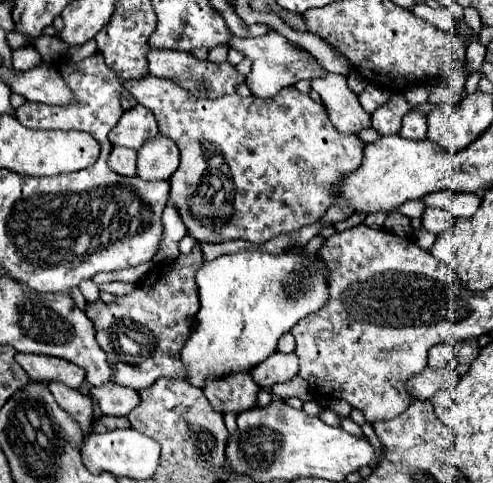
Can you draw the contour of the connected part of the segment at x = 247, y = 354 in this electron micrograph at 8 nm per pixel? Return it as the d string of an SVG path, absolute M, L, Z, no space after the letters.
M292 247L280 255L260 249L240 249L238 253L220 255L204 263L196 273L196 285L200 295L196 329L180 351L180 357L184 357L184 365L188 365L188 381L196 387L204 387L204 381L212 373L236 373L236 369L256 367L276 351L278 339L284 333L300 319L320 311L328 303L328 265L320 257L304 255L304 247Z

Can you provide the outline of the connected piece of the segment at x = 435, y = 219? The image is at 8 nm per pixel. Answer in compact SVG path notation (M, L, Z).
M426 207L422 213L422 227L434 235L440 235L440 233L452 229L452 225L454 225L454 217L444 209Z

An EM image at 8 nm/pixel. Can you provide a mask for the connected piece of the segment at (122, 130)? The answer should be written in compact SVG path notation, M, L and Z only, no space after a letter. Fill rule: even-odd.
M136 105L120 117L116 127L108 133L112 145L124 145L130 149L140 149L142 143L158 135L158 125L152 111L144 105Z

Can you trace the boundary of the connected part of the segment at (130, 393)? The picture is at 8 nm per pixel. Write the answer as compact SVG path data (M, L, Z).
M118 383L92 387L90 395L104 415L128 415L138 405L138 391L120 387Z

